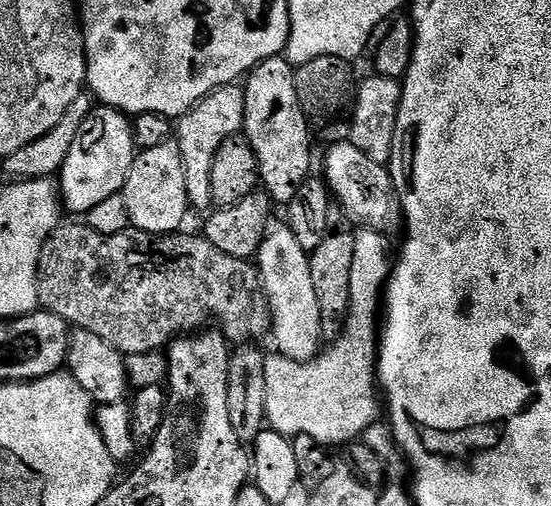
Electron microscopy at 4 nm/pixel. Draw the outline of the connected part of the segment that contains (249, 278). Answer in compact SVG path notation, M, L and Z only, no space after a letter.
M86 223L79 225L60 224L58 229L54 229L41 251L39 260L39 303L46 312L57 315L65 319L68 326L75 329L84 329L97 339L105 339L109 347L113 347L118 353L128 355L141 355L143 352L153 352L162 350L170 346L171 342L180 335L190 334L192 331L199 331L204 328L203 325L210 317L215 317L218 328L224 337L231 343L247 343L252 339L250 337L267 337L271 327L271 308L267 306L267 297L263 293L263 280L259 278L258 268L250 260L234 257L225 251L217 251L213 243L209 243L206 237L196 235L196 237L183 237L184 235L167 235L162 238L163 241L163 265L151 253L142 253L141 250L131 250L127 245L118 245L120 242L113 237L106 237L97 231L93 231Z

